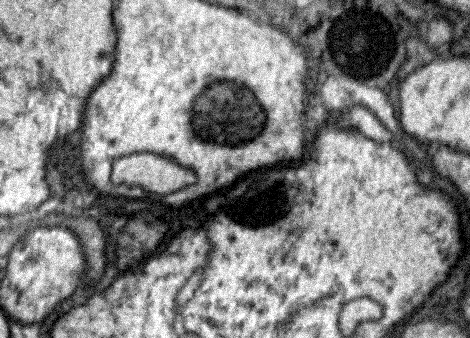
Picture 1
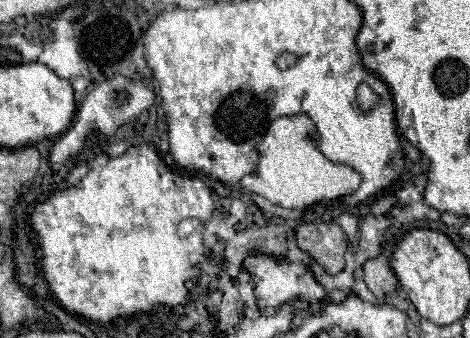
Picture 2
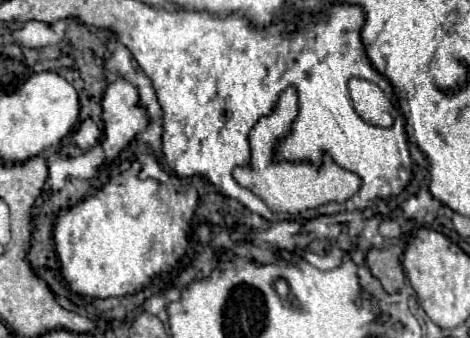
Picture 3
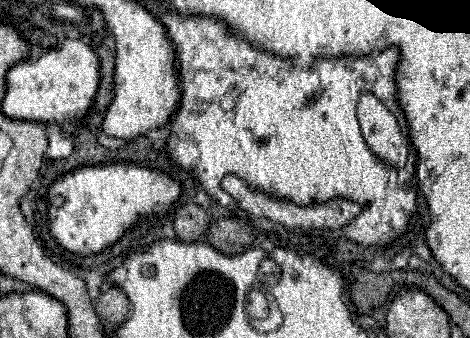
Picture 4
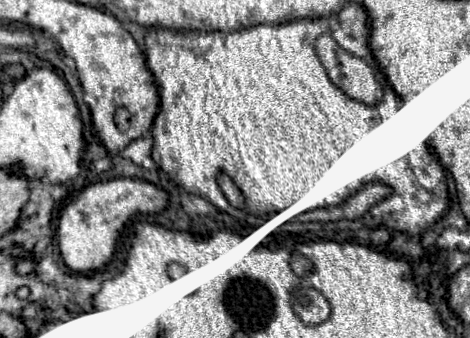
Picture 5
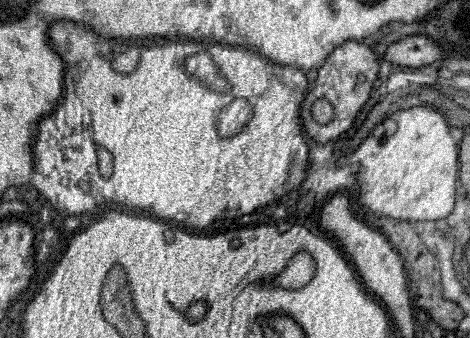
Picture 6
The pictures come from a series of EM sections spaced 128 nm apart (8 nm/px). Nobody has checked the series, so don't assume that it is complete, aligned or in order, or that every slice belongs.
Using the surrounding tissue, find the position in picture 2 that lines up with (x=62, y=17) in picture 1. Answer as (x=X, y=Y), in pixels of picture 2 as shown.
(x=410, y=20)

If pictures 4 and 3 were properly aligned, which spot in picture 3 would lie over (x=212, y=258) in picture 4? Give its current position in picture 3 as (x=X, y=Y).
(x=234, y=261)

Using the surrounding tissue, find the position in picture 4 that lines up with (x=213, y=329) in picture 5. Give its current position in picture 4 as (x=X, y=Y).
(x=162, y=313)

